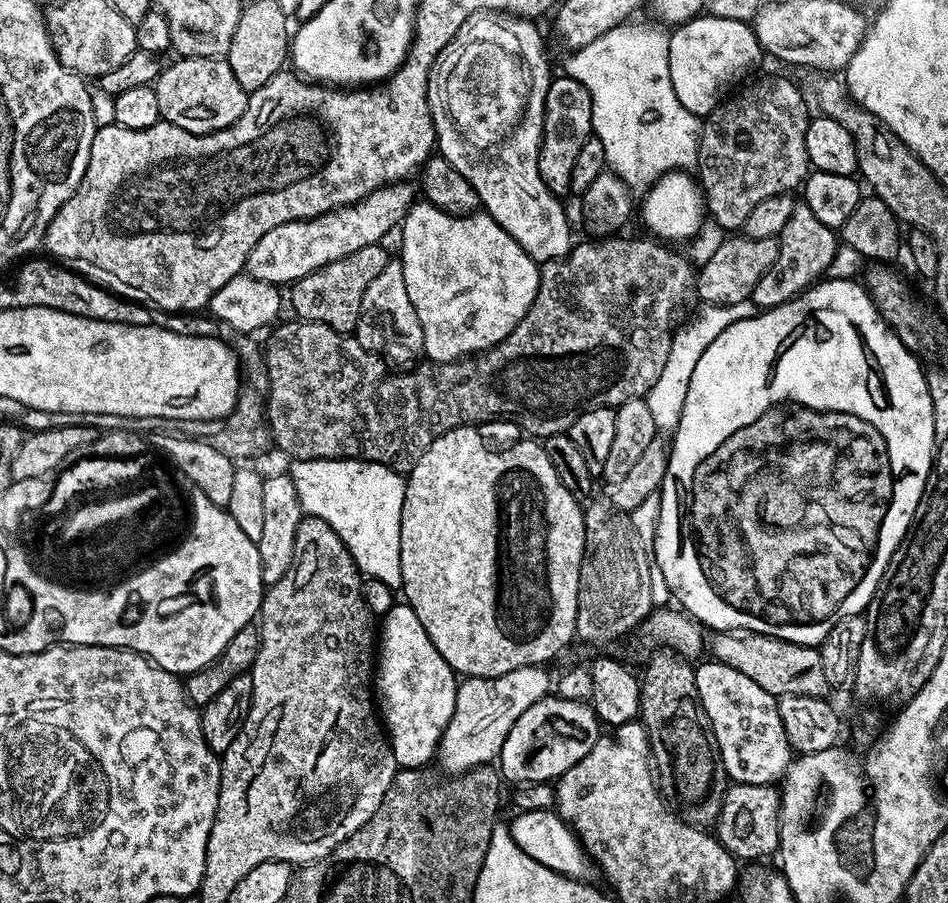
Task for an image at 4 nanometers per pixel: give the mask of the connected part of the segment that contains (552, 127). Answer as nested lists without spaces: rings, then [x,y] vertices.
[[[567,74],[557,75],[550,82],[550,90],[546,94],[544,129],[537,160],[542,182],[553,195],[564,198],[572,192],[570,174],[574,174],[574,162],[582,151],[582,145],[592,135],[592,95],[574,77]]]

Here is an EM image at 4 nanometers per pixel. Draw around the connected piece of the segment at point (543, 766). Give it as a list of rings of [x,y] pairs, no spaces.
[[[549,694],[544,699],[538,701],[506,734],[506,742],[502,746],[498,757],[498,768],[502,773],[505,781],[513,780],[513,785],[523,786],[526,784],[543,784],[545,782],[555,781],[574,762],[586,758],[594,746],[594,742],[602,735],[602,725],[596,719],[596,711],[592,708],[591,703],[582,700],[563,700],[561,696]]]

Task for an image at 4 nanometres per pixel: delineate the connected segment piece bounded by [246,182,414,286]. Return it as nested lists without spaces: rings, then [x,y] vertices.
[[[401,182],[399,184],[387,184],[385,188],[379,188],[370,193],[366,198],[362,198],[353,204],[347,204],[341,208],[332,208],[326,214],[315,216],[309,220],[295,220],[286,222],[282,226],[274,226],[274,230],[269,230],[258,238],[258,246],[250,250],[250,258],[246,265],[246,272],[255,279],[262,282],[275,284],[277,286],[291,286],[297,282],[303,282],[314,270],[324,268],[336,260],[347,260],[355,256],[358,250],[366,246],[374,246],[381,243],[388,231],[399,229],[404,222],[404,213],[412,207],[414,197],[412,197],[411,183]]]

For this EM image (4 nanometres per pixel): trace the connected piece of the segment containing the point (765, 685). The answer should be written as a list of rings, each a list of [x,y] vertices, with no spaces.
[[[713,631],[710,636],[711,659],[718,664],[730,666],[730,670],[738,670],[738,674],[746,674],[750,682],[758,682],[762,690],[777,698],[798,694],[818,698],[827,697],[830,685],[826,678],[826,670],[822,670],[822,654],[819,647],[811,644],[795,644],[782,638],[763,636],[757,632]]]

